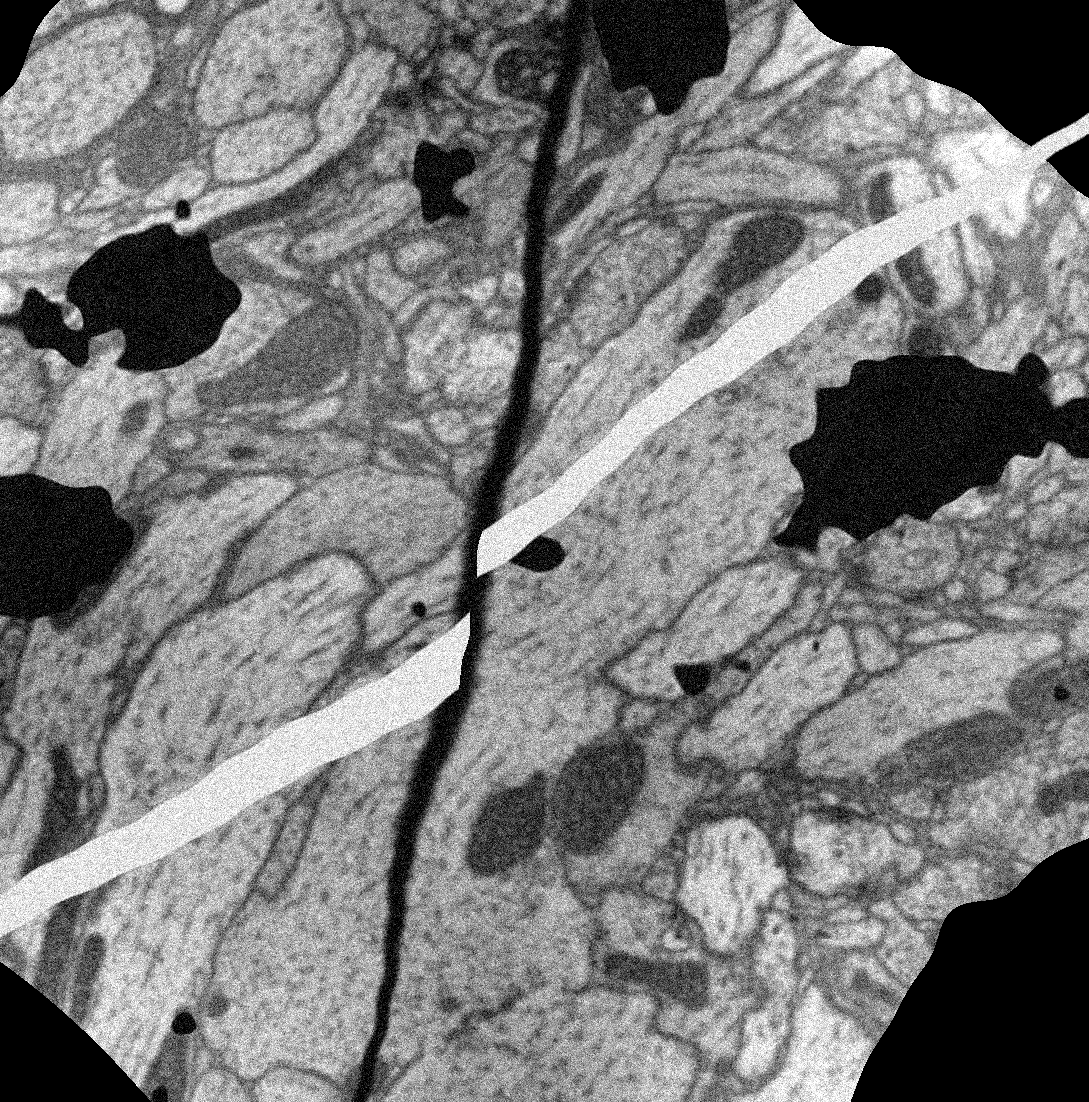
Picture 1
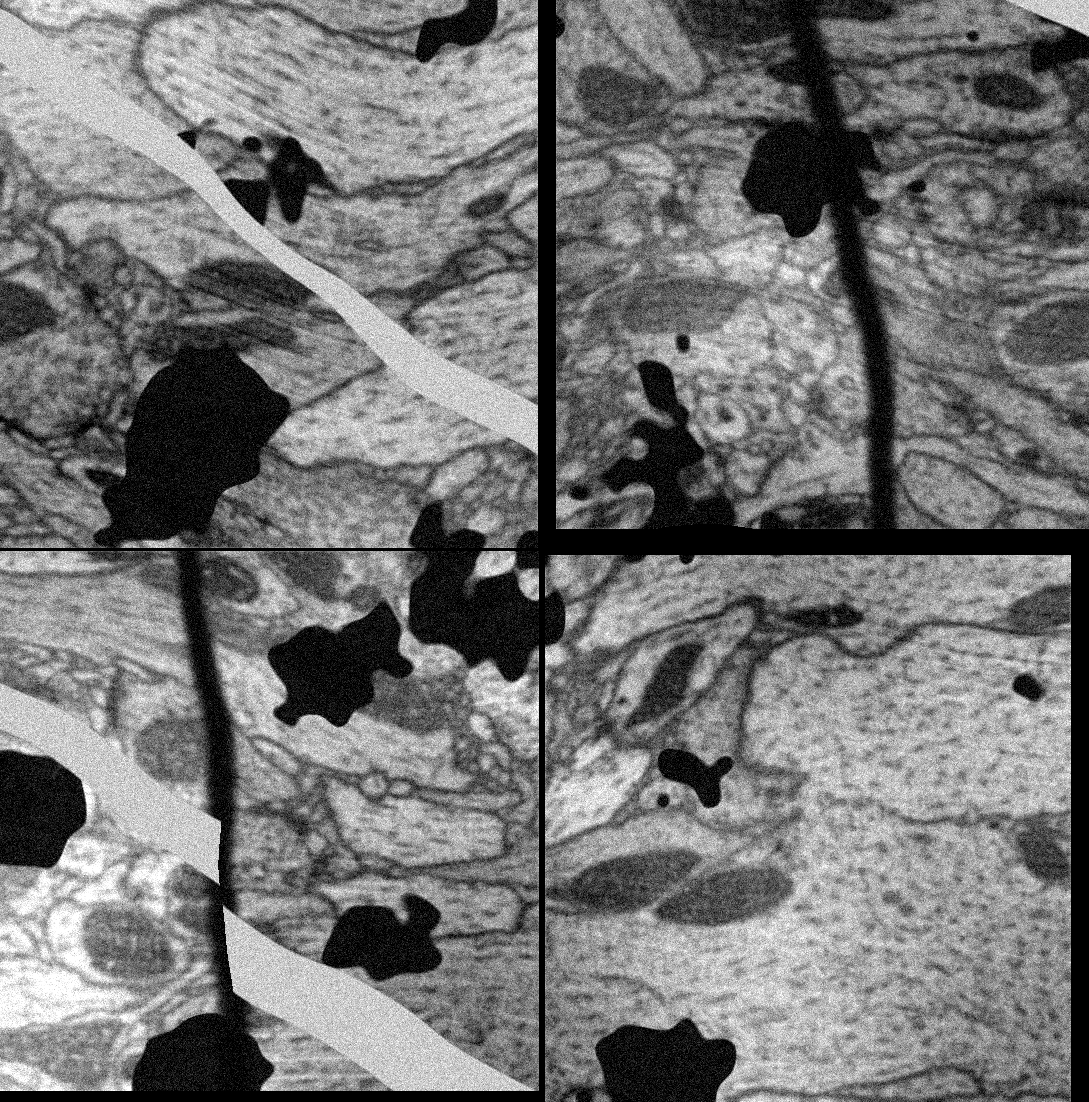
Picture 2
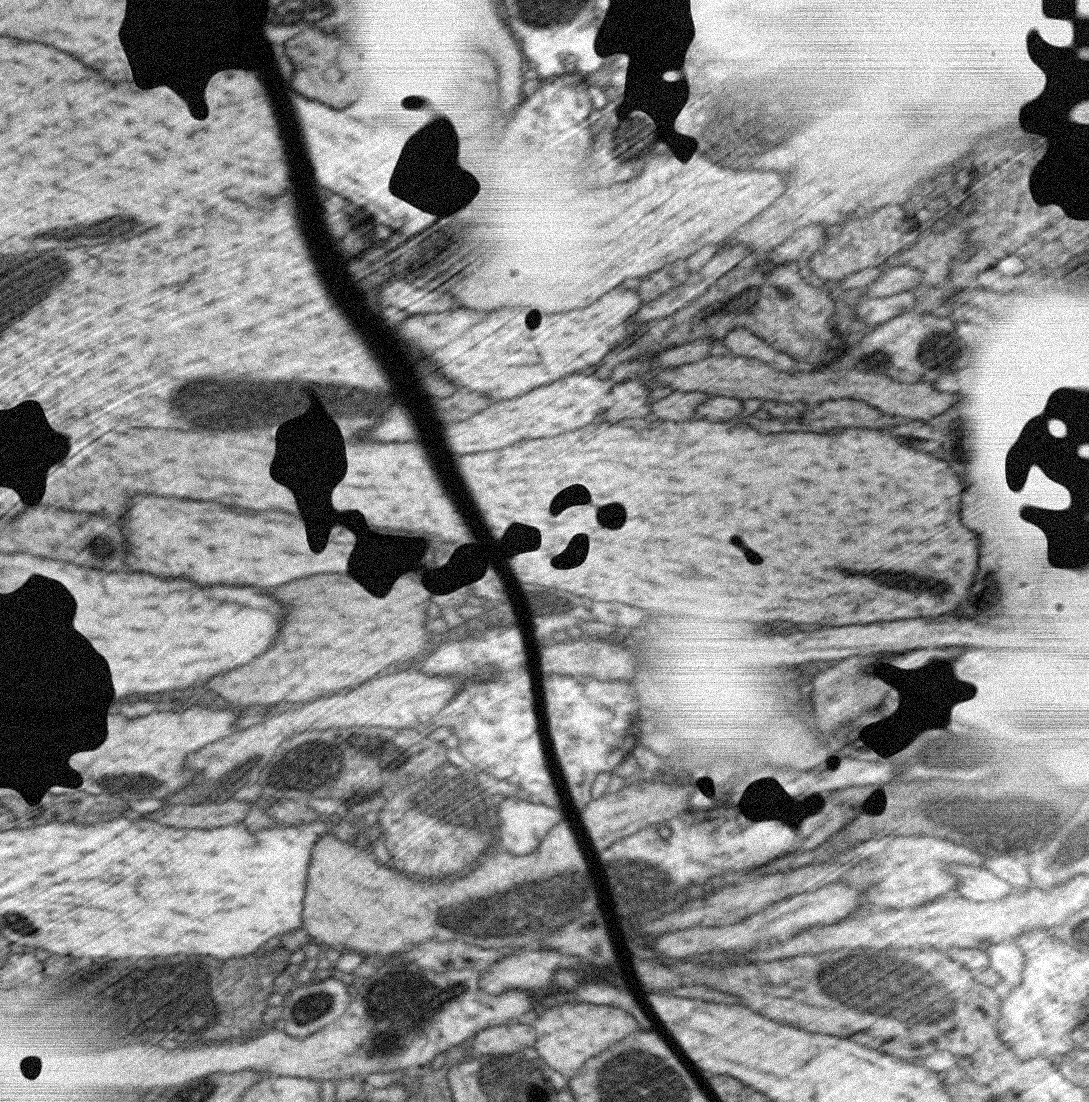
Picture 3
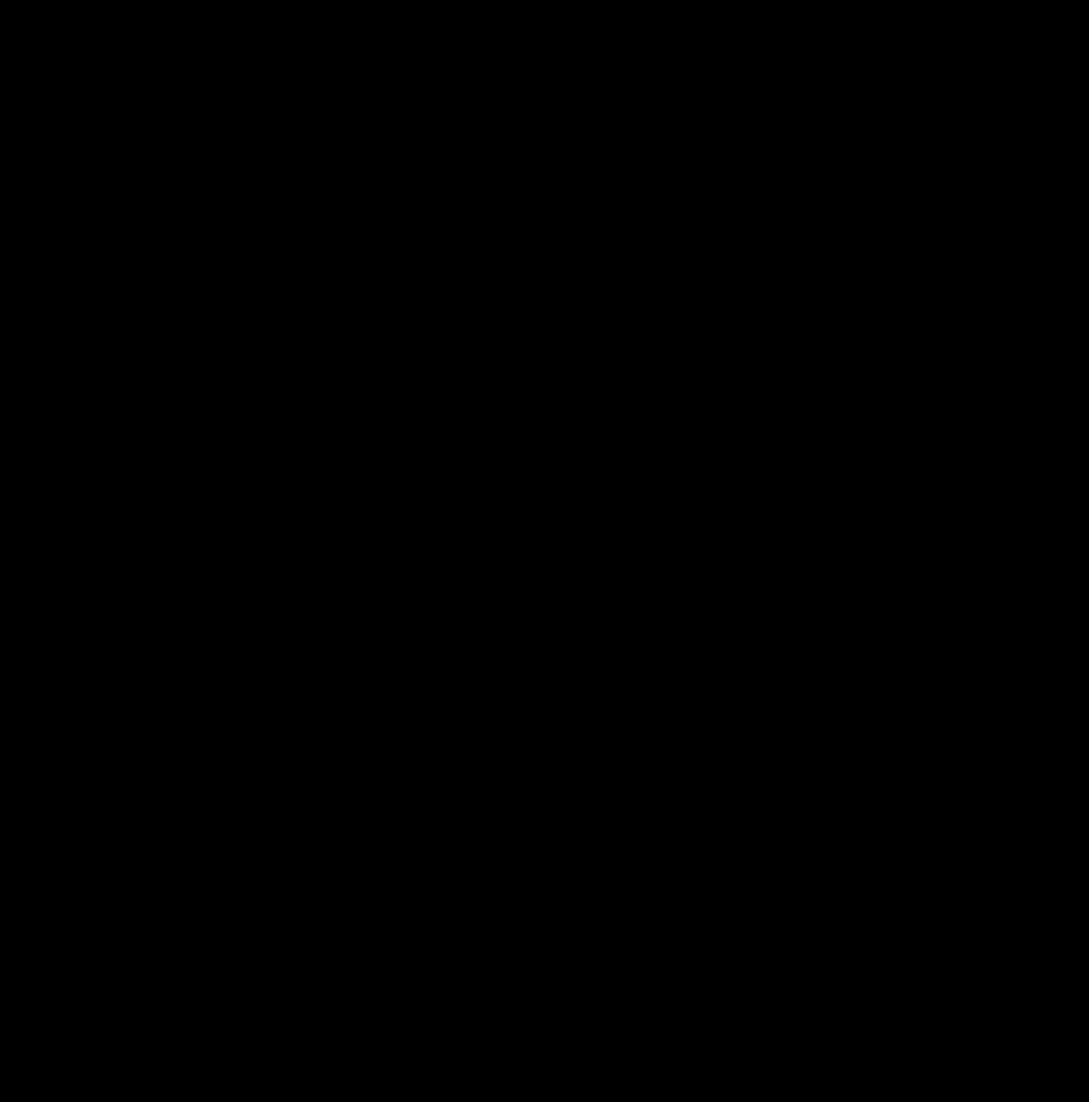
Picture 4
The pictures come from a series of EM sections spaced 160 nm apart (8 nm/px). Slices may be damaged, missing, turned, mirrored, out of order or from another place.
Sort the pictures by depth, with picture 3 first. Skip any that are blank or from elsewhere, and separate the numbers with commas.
3, 1, 2

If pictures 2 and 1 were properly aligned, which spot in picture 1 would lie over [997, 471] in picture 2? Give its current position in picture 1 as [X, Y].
[254, 202]

